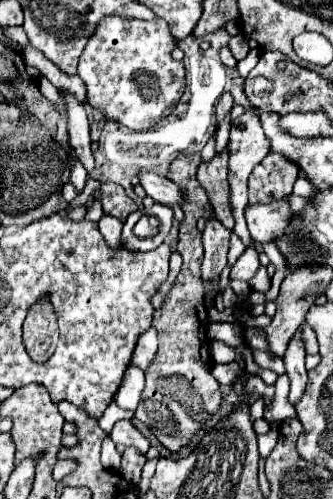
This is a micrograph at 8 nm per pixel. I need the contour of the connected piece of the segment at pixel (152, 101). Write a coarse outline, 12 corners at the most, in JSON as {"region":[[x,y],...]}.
{"region":[[103,16],[79,58],[93,108],[129,130],[185,90],[165,20]]}

